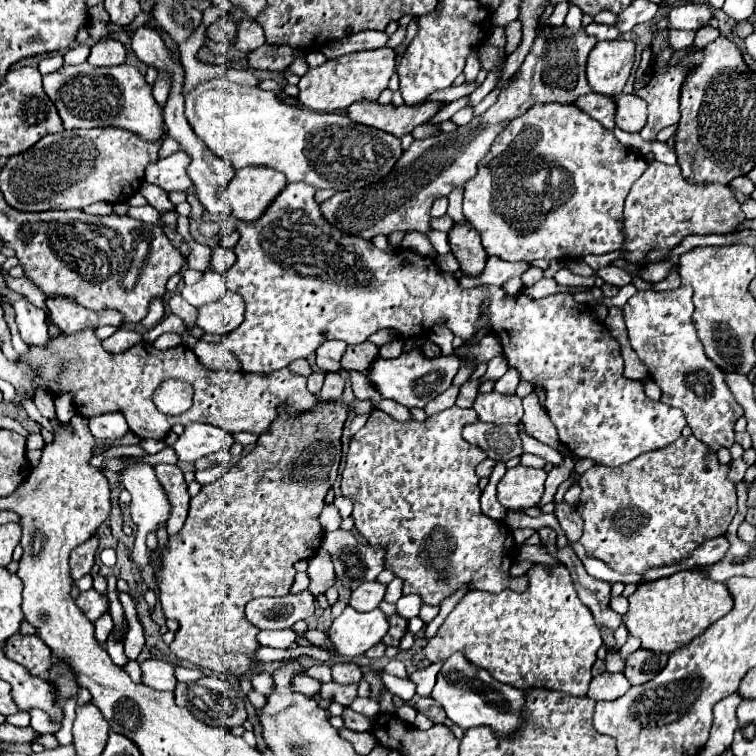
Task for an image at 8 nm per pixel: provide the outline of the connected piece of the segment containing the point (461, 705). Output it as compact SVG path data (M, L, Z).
M454 652L454 656L450 656L444 662L442 670L438 672L438 680L436 680L436 688L432 690L432 698L444 708L446 716L454 724L462 726L464 730L486 724L502 736L502 734L516 732L522 724L522 720L520 720L520 708L524 702L522 692L510 684L502 684L502 682L494 680L486 670L480 670L478 666L470 664L466 660L466 656L462 656L462 652Z

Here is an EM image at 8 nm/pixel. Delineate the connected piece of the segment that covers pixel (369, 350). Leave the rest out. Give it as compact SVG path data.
M372 342L362 344L350 344L342 356L342 368L344 370L366 370L368 364L378 356L378 346Z

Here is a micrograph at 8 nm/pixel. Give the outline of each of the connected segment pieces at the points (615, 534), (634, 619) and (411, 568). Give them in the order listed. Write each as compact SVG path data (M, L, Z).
M680 436L666 448L638 456L638 460L632 460L622 468L592 466L578 480L582 496L576 506L584 520L580 544L584 546L586 556L598 558L622 574L644 574L650 568L676 564L682 556L690 556L698 544L726 534L736 514L736 486L728 480L728 472L730 466L720 464L716 456L710 456L710 448L696 436Z
M684 570L668 578L638 584L638 590L628 596L628 604L624 626L630 636L636 636L642 642L640 648L652 652L674 652L728 614L732 610L732 596L724 584L708 580L702 572Z
M458 406L434 414L424 422L398 422L390 414L374 408L364 428L350 440L346 466L342 470L342 494L354 504L354 526L370 544L382 544L386 548L386 568L404 580L404 594L420 594L424 604L440 606L440 602L462 584L486 592L500 592L504 588L516 592L526 590L524 576L510 578L508 574L516 560L516 542L510 530L480 512L482 492L478 488L480 478L474 470L488 456L482 448L462 438L462 428L474 420L478 420L478 414L472 408L462 410Z

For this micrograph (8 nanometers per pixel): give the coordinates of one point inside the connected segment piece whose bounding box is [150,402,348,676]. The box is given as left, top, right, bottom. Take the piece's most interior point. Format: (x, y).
(244, 532)

